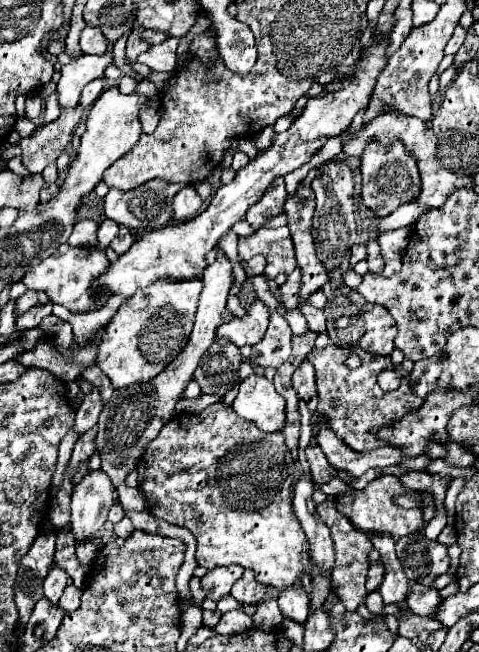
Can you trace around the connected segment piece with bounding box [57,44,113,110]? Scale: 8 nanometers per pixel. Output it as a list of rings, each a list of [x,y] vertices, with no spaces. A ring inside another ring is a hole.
[[[109,44],[109,50],[103,56],[87,56],[87,54],[83,54],[75,62],[65,64],[61,68],[61,80],[57,82],[57,92],[59,92],[57,100],[59,100],[61,110],[75,108],[79,104],[81,90],[91,80],[103,76],[105,66],[113,62],[111,50],[113,50],[113,44]]]

